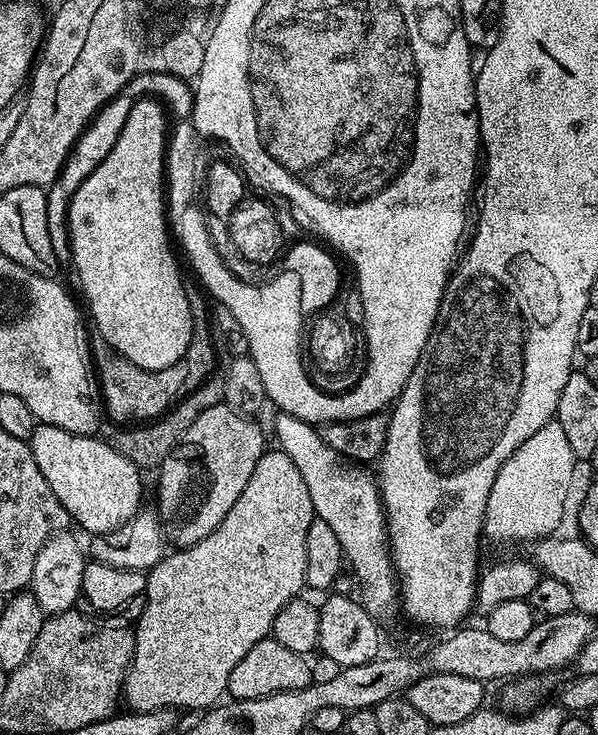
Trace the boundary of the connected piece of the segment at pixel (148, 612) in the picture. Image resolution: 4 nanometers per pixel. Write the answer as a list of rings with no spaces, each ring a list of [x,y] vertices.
[[[265,450],[262,458],[258,458],[258,466],[254,466],[254,474],[250,474],[250,482],[246,482],[246,490],[242,490],[242,494],[238,494],[238,502],[234,502],[234,506],[230,506],[230,514],[226,514],[226,518],[222,518],[218,527],[210,534],[206,534],[206,538],[202,538],[202,542],[189,548],[169,551],[153,568],[147,569],[148,581],[144,587],[146,610],[142,610],[139,620],[134,624],[136,645],[132,655],[132,665],[128,667],[128,674],[124,677],[122,689],[123,699],[126,704],[128,700],[127,707],[131,711],[153,712],[159,708],[208,710],[227,693],[230,673],[234,671],[234,666],[238,666],[238,662],[242,662],[242,658],[246,658],[246,653],[258,642],[269,639],[274,626],[274,618],[278,618],[278,610],[282,610],[282,606],[286,606],[286,602],[297,599],[303,593],[300,591],[305,591],[306,530],[310,530],[310,522],[313,519],[310,490],[306,490],[306,482],[302,478],[302,474],[298,474],[298,466],[294,466],[294,462],[285,452]]]

